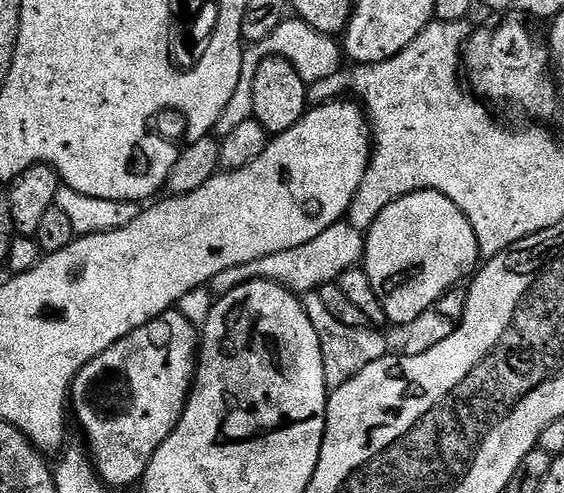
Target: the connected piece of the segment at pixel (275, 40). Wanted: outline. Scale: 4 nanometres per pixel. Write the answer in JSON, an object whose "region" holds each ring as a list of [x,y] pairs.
{"region":[[[289,16],[284,19],[274,32],[266,40],[249,45],[244,52],[244,63],[242,64],[242,76],[238,80],[238,88],[234,92],[230,104],[222,111],[222,116],[218,120],[215,128],[217,135],[223,136],[234,132],[234,128],[239,128],[241,124],[246,124],[246,120],[252,117],[252,89],[254,88],[254,72],[258,72],[258,64],[262,64],[264,58],[285,58],[302,76],[302,80],[309,84],[318,80],[326,80],[330,76],[341,73],[342,66],[342,46],[335,37],[318,32],[310,28],[301,18]]]}

